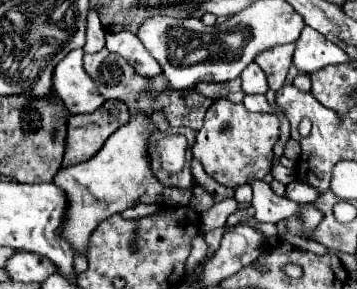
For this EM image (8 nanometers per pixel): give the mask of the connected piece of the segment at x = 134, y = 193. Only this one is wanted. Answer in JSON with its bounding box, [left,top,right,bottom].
[55,114,191,254]

